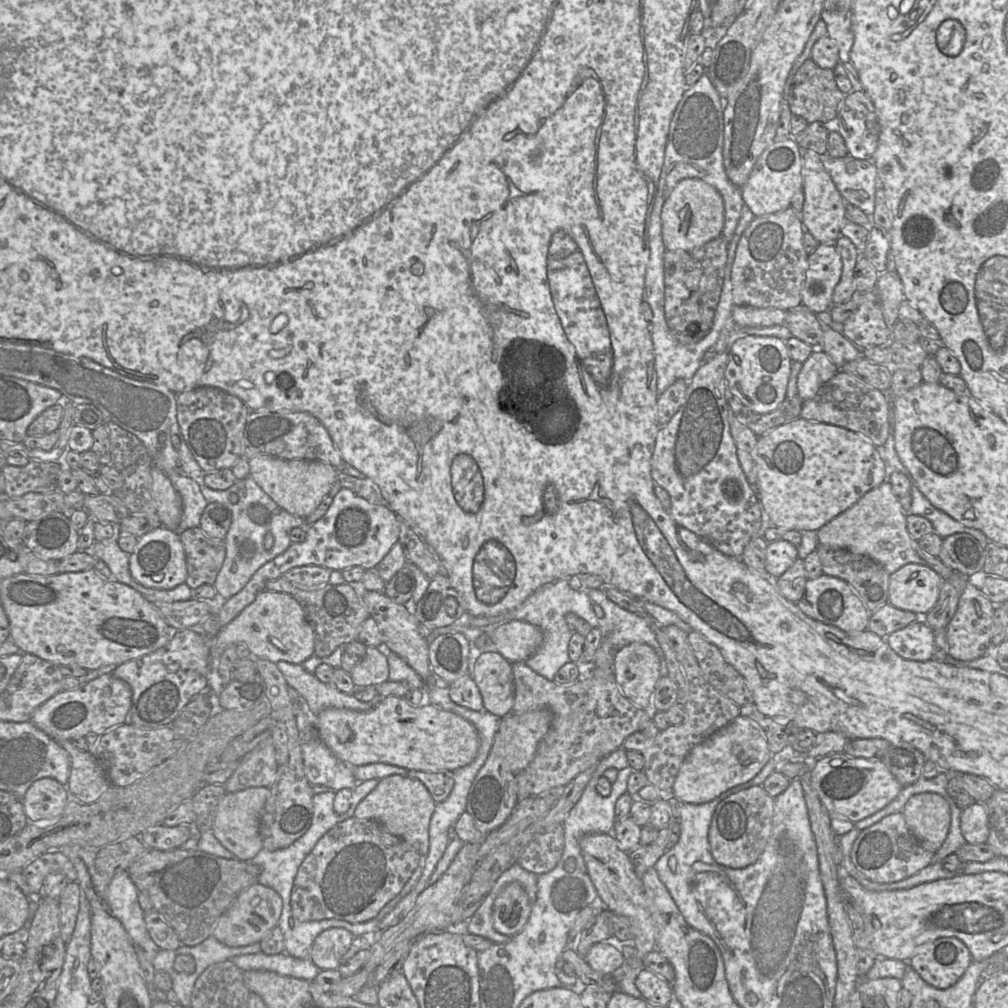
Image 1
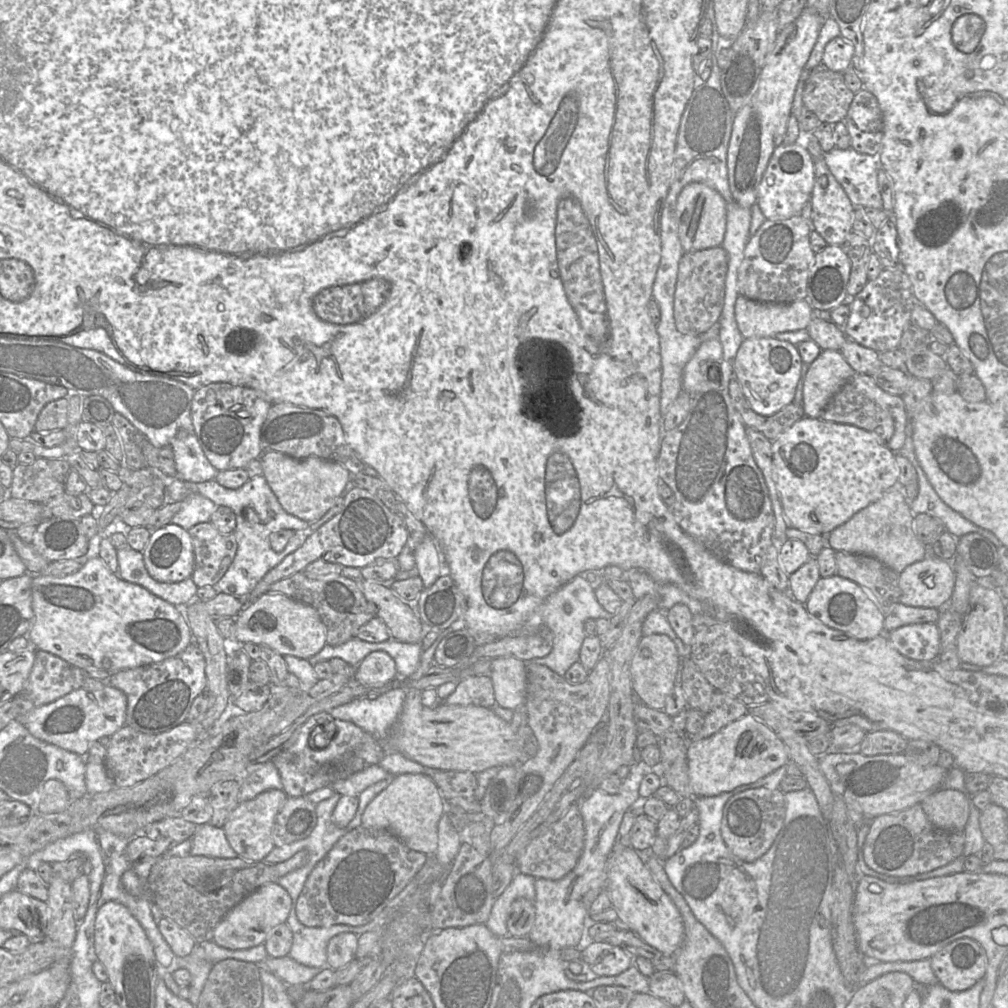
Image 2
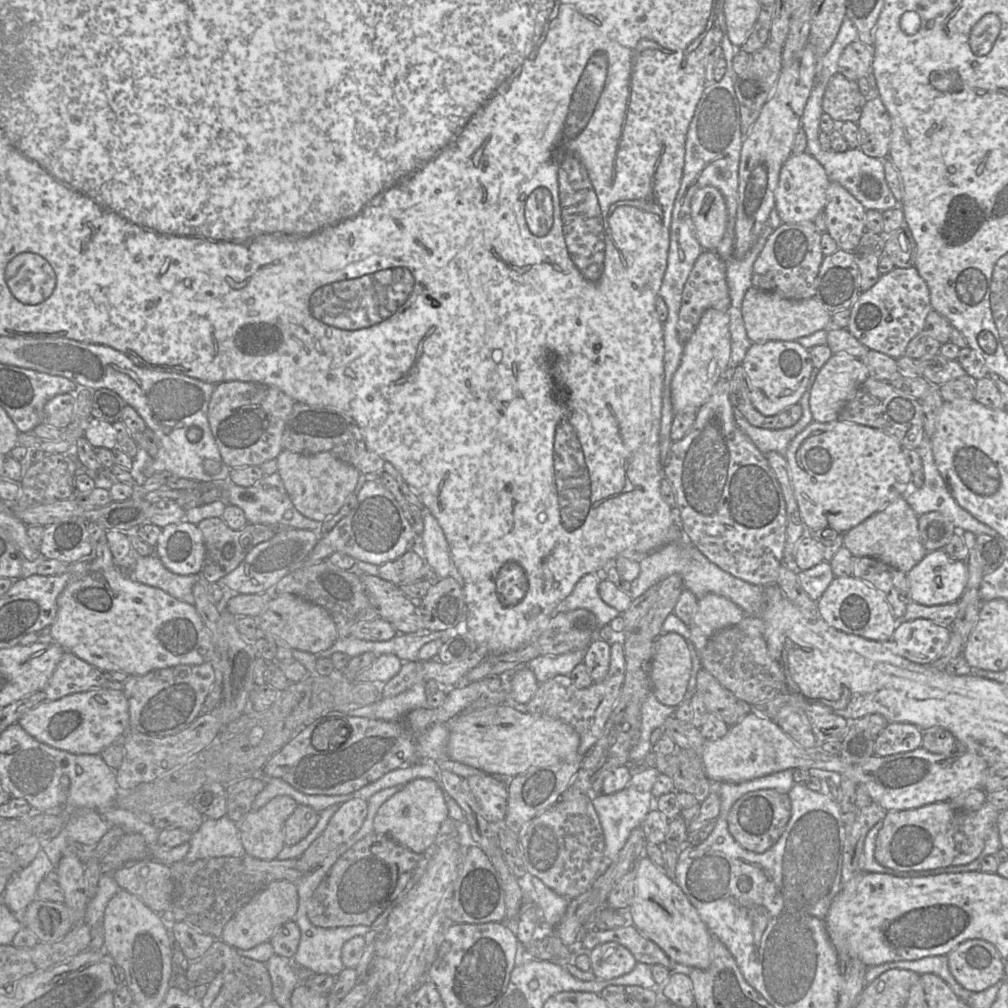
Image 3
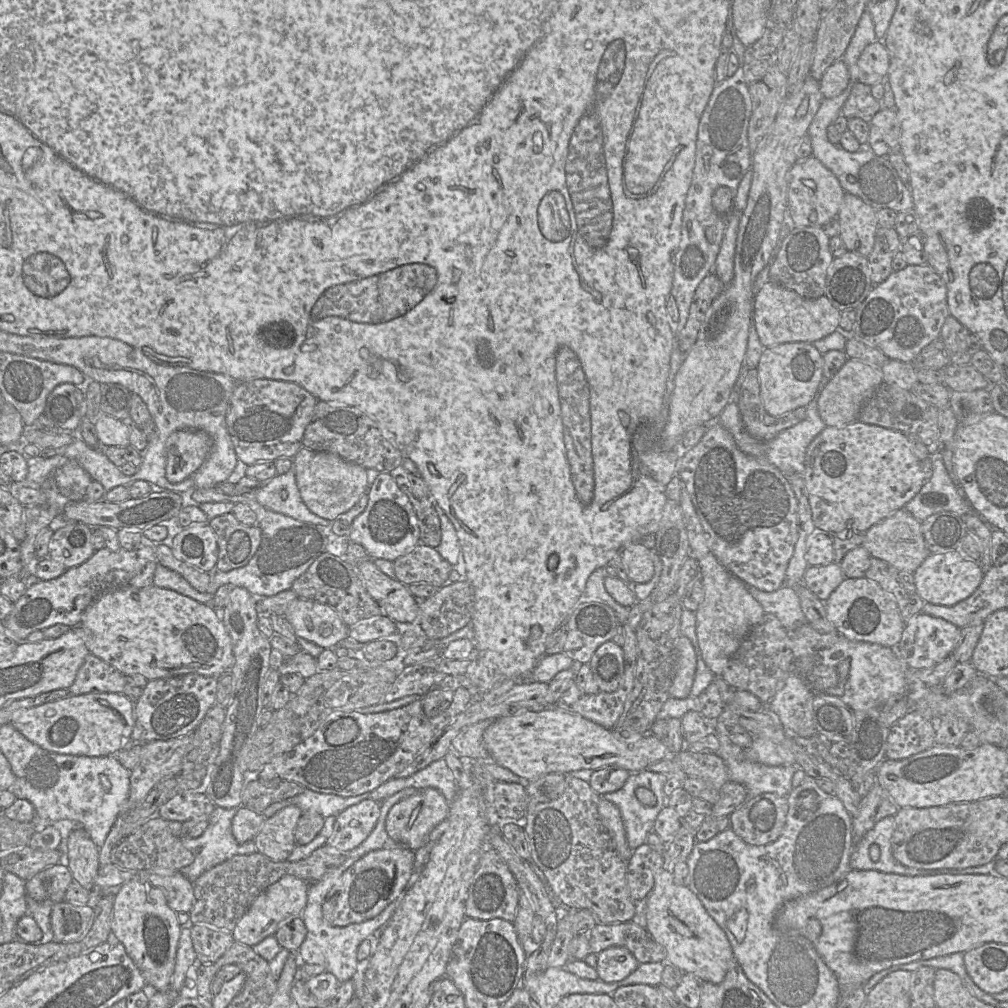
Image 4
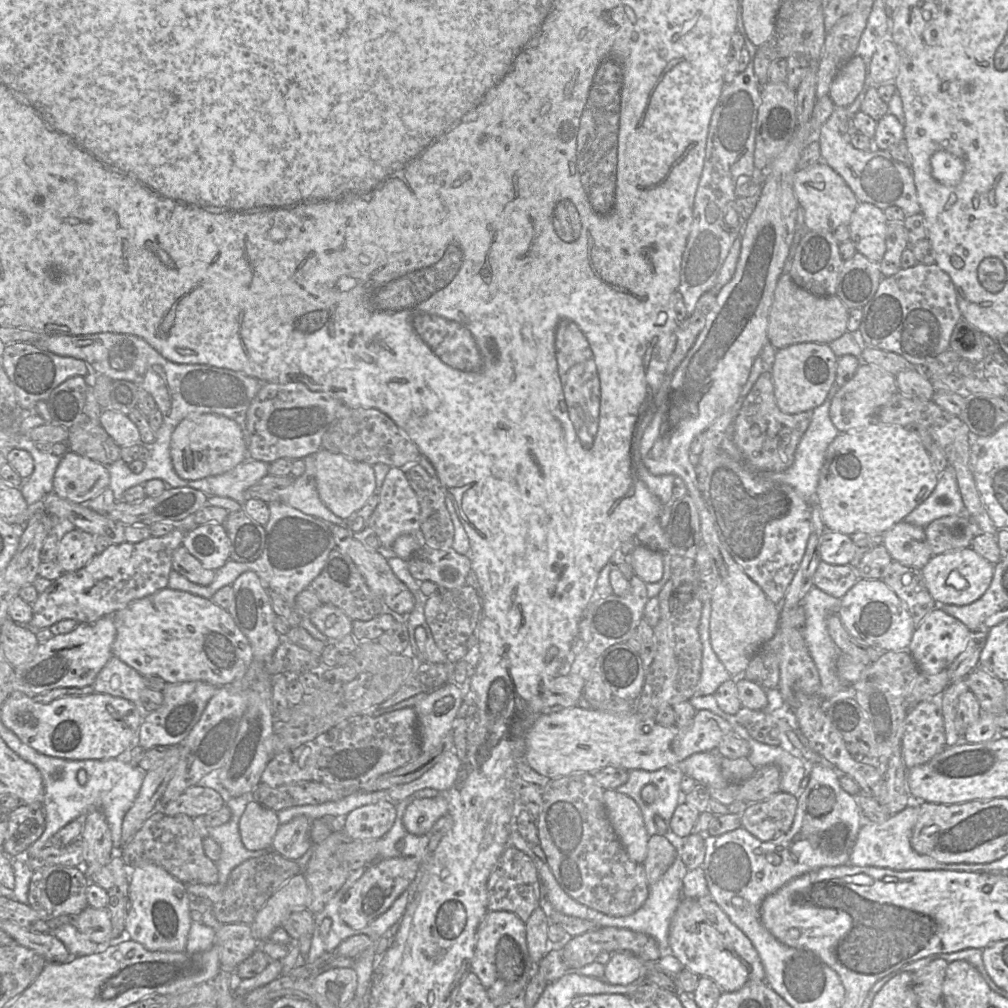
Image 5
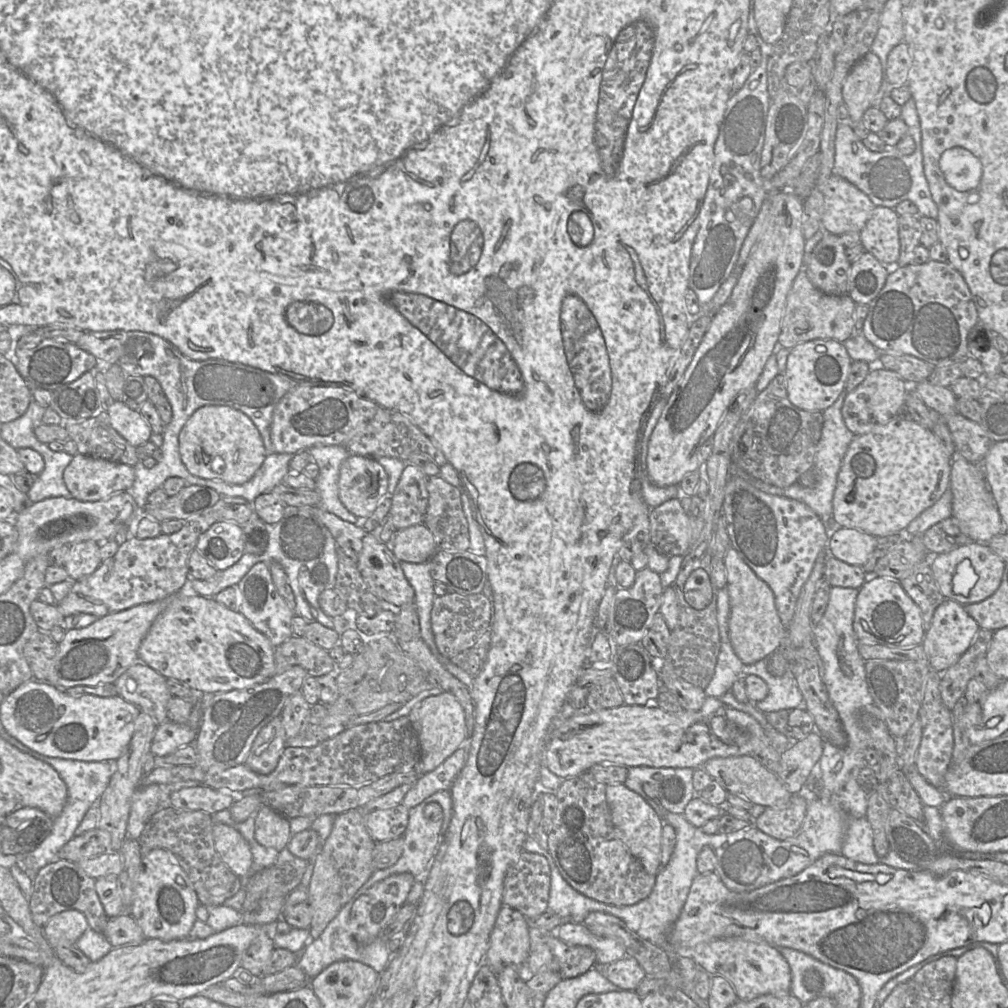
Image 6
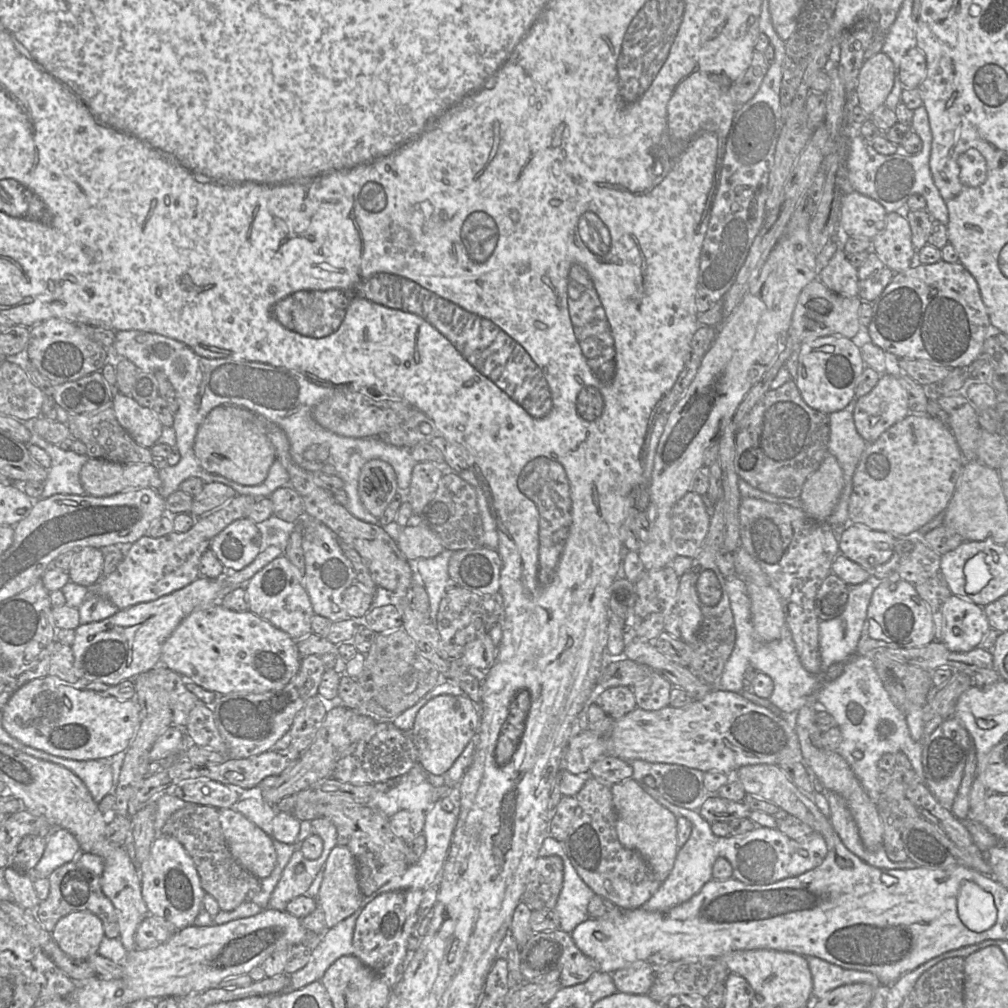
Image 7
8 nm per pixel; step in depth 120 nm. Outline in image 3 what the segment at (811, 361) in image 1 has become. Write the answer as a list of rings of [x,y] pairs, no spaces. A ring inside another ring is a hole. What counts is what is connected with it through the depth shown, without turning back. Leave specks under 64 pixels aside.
[[[833,354],[818,371],[811,387],[809,404],[813,420],[819,423],[838,420],[840,411],[854,398],[859,387],[869,377],[869,370],[860,359],[848,354]]]

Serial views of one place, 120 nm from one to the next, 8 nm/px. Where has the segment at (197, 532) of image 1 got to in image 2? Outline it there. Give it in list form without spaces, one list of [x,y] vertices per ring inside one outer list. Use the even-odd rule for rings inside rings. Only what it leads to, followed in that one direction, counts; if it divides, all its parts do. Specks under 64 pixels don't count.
[[[210,522],[188,530],[194,551],[191,579],[197,587],[214,586],[226,573],[237,552],[233,534],[220,533]]]

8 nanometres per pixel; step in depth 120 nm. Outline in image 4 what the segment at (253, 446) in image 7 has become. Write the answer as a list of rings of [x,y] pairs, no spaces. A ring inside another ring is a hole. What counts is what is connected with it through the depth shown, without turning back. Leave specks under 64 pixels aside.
[[[181,430],[169,440],[166,458],[166,479],[179,483],[194,474],[205,462],[213,441],[201,430]]]

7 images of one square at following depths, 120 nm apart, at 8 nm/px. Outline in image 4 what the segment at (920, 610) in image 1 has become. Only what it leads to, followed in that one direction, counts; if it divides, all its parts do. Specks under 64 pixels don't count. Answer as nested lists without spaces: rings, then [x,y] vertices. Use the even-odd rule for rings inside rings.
[[[959,551],[931,553],[914,571],[919,596],[930,604],[952,606],[970,597],[979,587],[985,569],[978,562],[963,556]]]

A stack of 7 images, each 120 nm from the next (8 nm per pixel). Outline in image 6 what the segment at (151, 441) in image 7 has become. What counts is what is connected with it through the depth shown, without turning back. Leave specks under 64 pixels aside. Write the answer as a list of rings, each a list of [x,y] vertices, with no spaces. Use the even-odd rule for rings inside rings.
[[[112,401],[106,410],[113,428],[132,446],[138,447],[149,441],[152,430],[139,411],[121,401]]]

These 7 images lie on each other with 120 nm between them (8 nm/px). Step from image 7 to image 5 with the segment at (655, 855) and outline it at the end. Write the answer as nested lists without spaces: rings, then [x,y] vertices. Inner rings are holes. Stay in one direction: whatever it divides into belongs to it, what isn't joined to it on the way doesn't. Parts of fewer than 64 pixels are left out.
[[[604,790],[603,800],[608,820],[629,858],[643,864],[647,856],[649,835],[642,812],[629,796],[616,790]]]

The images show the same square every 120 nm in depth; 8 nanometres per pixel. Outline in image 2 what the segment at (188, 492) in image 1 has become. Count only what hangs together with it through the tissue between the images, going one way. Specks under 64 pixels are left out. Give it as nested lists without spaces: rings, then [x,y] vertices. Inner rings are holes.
[[[192,494],[182,501],[181,509],[171,519],[171,523],[188,531],[196,524],[209,522],[217,507],[208,498],[199,494]]]

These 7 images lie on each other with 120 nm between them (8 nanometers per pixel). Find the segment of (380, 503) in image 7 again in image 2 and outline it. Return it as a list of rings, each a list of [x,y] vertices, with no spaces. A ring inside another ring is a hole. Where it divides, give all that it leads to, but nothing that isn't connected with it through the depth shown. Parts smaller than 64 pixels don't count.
[[[278,451],[260,456],[263,476],[282,507],[291,515],[313,523],[335,504],[351,480],[351,473],[341,464],[318,457],[297,459]]]

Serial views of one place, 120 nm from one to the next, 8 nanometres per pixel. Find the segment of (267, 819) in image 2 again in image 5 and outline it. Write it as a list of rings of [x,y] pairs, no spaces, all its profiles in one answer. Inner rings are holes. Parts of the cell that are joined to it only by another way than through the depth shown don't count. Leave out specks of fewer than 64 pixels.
[[[303,815],[280,824],[274,836],[271,850],[289,860],[297,861],[313,847],[310,827],[310,820]]]

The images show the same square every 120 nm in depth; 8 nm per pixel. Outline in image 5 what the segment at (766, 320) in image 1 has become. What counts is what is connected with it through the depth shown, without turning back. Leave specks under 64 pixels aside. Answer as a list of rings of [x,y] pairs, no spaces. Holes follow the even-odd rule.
[[[784,272],[778,280],[774,299],[769,313],[769,322],[767,329],[767,337],[769,342],[777,350],[790,346],[792,344],[812,342],[825,343],[840,338],[847,332],[847,324],[849,319],[850,309],[836,296],[817,296],[811,292],[798,286],[791,276]]]

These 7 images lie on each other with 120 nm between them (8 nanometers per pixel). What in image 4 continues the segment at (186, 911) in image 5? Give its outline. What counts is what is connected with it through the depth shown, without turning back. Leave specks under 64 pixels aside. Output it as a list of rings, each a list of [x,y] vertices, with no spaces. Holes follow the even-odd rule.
[[[139,880],[128,881],[117,889],[114,897],[111,934],[124,946],[128,956],[141,971],[146,985],[156,991],[168,989],[181,929],[177,912],[168,906],[161,889]]]

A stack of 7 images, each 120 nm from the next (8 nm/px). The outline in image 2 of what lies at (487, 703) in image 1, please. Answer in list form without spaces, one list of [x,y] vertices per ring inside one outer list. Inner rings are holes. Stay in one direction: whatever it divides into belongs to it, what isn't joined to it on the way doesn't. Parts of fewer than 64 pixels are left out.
[[[516,657],[492,659],[488,675],[491,677],[496,704],[515,711],[526,699],[526,663]]]

